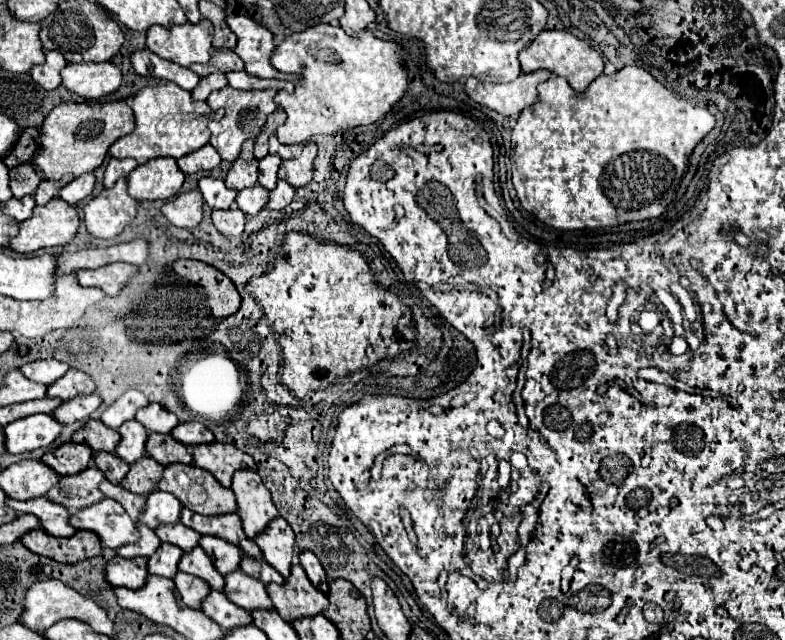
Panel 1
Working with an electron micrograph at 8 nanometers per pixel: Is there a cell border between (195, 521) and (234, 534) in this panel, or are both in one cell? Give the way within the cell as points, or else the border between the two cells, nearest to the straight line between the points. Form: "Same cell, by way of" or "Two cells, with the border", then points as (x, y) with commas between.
Same cell, by way of (211, 530)

